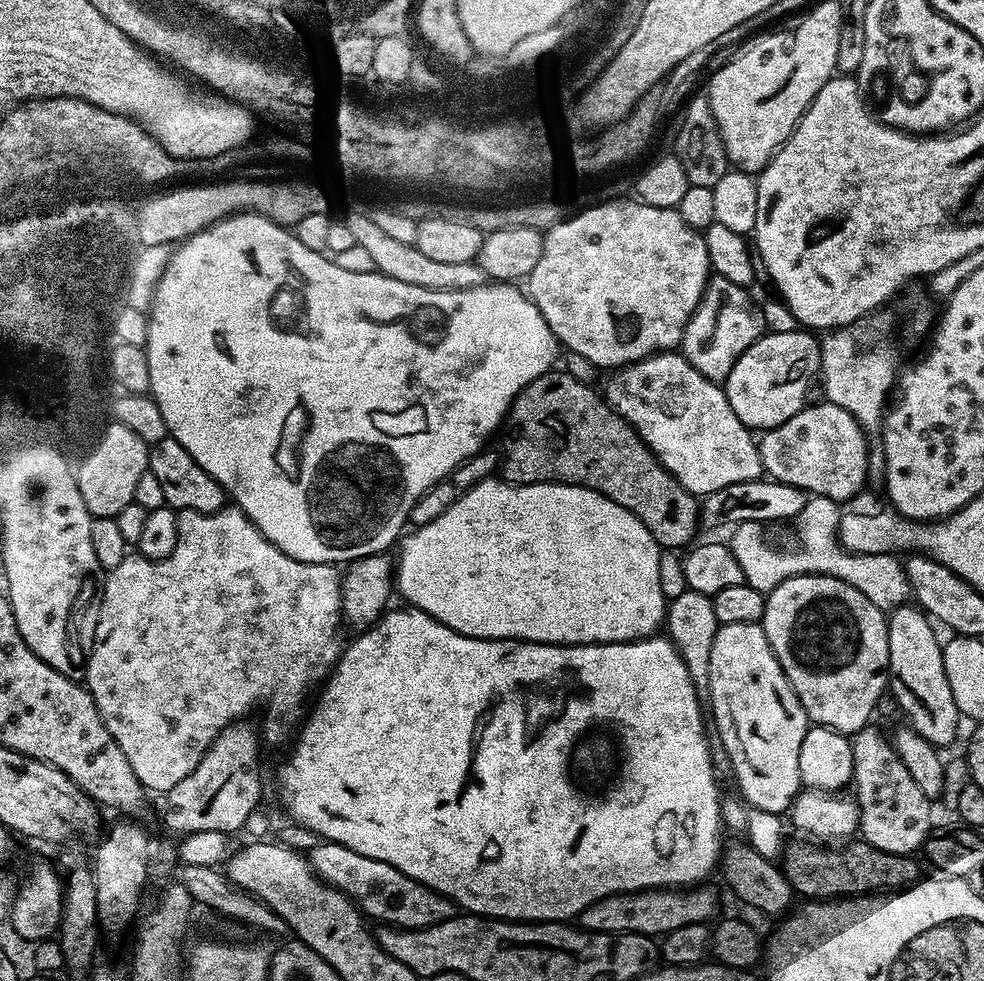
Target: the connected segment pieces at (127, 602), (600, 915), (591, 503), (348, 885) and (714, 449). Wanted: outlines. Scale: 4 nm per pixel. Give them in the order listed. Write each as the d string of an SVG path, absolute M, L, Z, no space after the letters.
M225 506L217 512L177 511L178 546L166 558L148 560L139 554L129 554L118 566L107 573L103 581L104 593L100 599L100 613L94 630L92 653L88 655L86 669L86 687L94 698L98 714L110 730L114 742L126 754L126 762L130 762L130 770L138 778L140 785L149 793L166 794L186 774L190 774L202 762L209 746L216 741L223 728L243 721L251 708L264 704L268 717L262 727L262 740L265 745L287 745L293 739L306 716L308 695L317 687L318 681L328 679L330 669L340 659L342 643L340 644L340 624L342 625L342 609L340 606L340 585L342 576L333 565L315 564L314 562L298 562L290 558L290 554L282 554L278 546L271 544L263 534L246 518L246 514L235 506Z
M692 886L687 890L654 888L647 892L621 892L602 898L580 913L578 924L589 932L633 932L663 938L678 930L678 926L707 925L715 912L716 896L708 886Z
M500 478L483 480L462 493L446 514L434 518L427 526L409 531L399 548L400 561L397 559L394 564L394 584L399 595L401 592L411 607L421 608L463 636L479 640L529 640L535 644L621 644L657 635L666 620L666 597L660 585L660 545L630 510L583 484L510 484Z
M329 840L316 842L306 855L316 872L316 877L331 888L347 896L365 917L381 920L379 923L394 928L429 928L451 920L454 905L448 897L422 882L402 874L394 866L386 862L378 862L378 858L366 858L354 850Z
M679 351L657 352L654 356L615 369L609 376L612 377L608 385L602 388L602 395L612 411L630 422L630 426L656 455L662 467L693 496L703 498L731 484L758 480L765 475L757 441L738 418L738 414L730 410L730 402L723 387L707 380Z

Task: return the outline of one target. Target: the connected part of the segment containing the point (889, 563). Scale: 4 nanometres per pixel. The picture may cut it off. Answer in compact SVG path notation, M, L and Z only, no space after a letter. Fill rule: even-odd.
M809 495L806 506L798 513L794 521L796 540L800 545L793 552L783 552L782 549L775 548L772 544L767 544L764 541L765 529L761 525L735 525L733 532L736 533L733 534L732 540L730 539L730 547L734 558L738 558L738 566L742 566L744 583L749 584L754 590L767 594L777 588L783 580L791 576L833 576L850 586L854 586L854 590L859 590L861 594L866 594L866 598L870 598L870 602L874 602L874 606L885 610L901 607L907 601L904 599L909 599L910 596L908 575L904 573L903 563L892 554L854 554L853 552L843 551L838 537L841 515L842 508L837 501L825 496Z

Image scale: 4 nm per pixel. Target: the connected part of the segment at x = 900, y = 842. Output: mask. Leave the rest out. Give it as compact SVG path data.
M869 726L855 733L852 738L854 754L853 789L859 806L859 833L863 841L884 853L899 856L911 855L923 845L931 833L931 799L926 796L902 765L891 741L875 728Z

